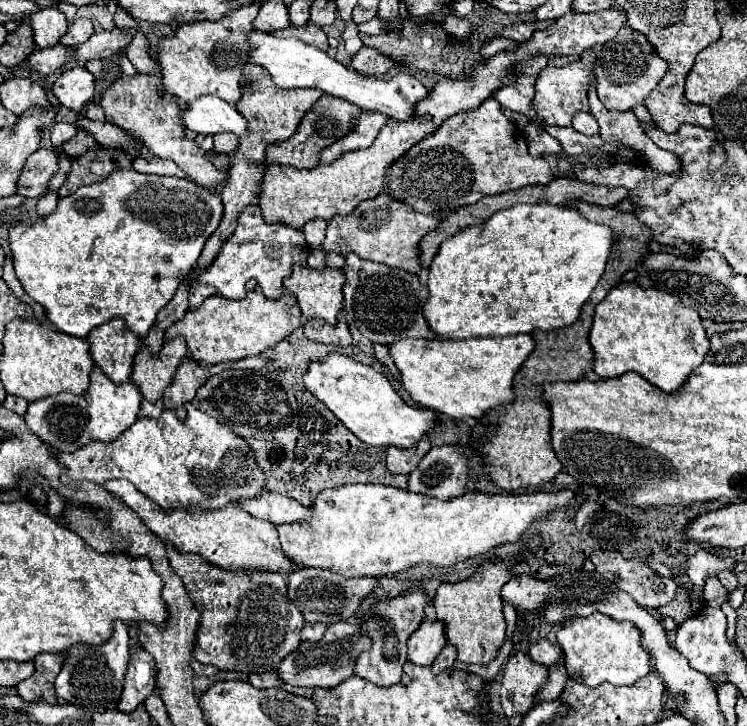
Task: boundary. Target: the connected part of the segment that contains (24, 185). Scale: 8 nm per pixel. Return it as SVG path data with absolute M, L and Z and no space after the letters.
M39 148L35 150L19 176L19 186L17 186L17 194L29 196L29 198L39 198L47 192L49 180L55 176L55 172L59 170L59 156L53 150L47 148Z

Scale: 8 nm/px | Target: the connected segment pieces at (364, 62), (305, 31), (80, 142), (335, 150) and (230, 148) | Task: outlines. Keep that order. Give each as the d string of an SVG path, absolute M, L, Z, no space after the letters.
M363 46L363 48L353 56L351 66L353 66L355 72L363 72L365 76L381 76L381 74L387 74L387 72L395 70L395 68L399 66L399 62L391 60L387 54L379 52L377 48Z
M307 24L307 26L301 26L301 28L291 26L291 28L287 28L287 30L281 30L277 36L285 38L285 36L291 36L291 32L293 32L295 38L299 38L301 42L305 42L305 44L309 44L309 46L315 46L315 48L319 48L319 50L327 50L327 48L329 48L329 44L327 44L327 34L325 34L317 24Z
M79 128L77 134L63 146L63 152L69 156L81 156L89 152L89 148L101 148L101 146L97 144L97 140L93 140L93 136L89 136L89 132Z
M363 112L357 118L357 128L351 134L343 136L341 140L337 140L335 144L331 144L329 148L321 152L321 164L331 164L345 152L369 147L379 134L379 128L385 122L389 122L387 116L381 116L377 112Z
M225 132L225 134L217 134L215 136L215 146L213 146L215 152L219 152L219 154L233 154L237 148L239 148L239 138L235 134Z

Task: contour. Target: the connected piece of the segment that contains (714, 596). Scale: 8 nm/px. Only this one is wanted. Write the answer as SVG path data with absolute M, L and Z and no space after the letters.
M707 576L707 580L705 580L705 598L711 598L715 602L719 602L721 598L727 598L727 590L723 588L723 584L719 582L717 576Z

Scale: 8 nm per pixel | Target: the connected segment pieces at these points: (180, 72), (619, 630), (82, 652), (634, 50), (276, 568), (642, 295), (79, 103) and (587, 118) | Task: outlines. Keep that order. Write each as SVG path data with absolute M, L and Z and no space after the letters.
M259 2L229 12L217 22L183 24L177 32L165 38L159 46L157 60L163 72L163 86L181 102L197 100L197 96L215 94L221 100L235 104L241 98L241 68L245 66L245 36L253 32L253 20L259 12Z
M591 614L587 618L573 618L557 632L557 642L563 648L565 668L571 680L599 686L611 682L629 686L649 674L649 654L639 646L639 630L631 622L617 622L605 614Z
M115 622L115 632L109 638L109 642L101 644L101 646L73 646L71 650L65 652L65 660L63 660L63 668L55 678L55 690L57 690L57 698L75 706L91 706L91 708L99 708L103 706L105 710L115 710L123 692L123 680L125 680L125 668L129 664L129 634L127 634L127 626L121 622Z
M623 26L621 32L617 32L613 40L609 40L609 44L597 48L597 64L595 64L597 96L609 110L629 110L645 102L649 92L661 82L667 70L669 64L653 52L649 40L645 40L641 32L633 32L633 28Z
M109 480L105 488L121 498L129 508L137 512L137 516L145 522L145 526L155 532L163 542L173 544L181 554L197 554L209 564L215 564L225 570L243 570L243 572L279 572L293 574L297 568L289 556L281 552L281 542L277 540L277 528L267 520L257 520L249 516L239 504L229 504L221 510L175 510L165 512L153 500L145 498L129 480Z
M623 282L609 290L609 294L597 304L595 318L589 334L589 342L595 352L595 374L601 378L617 378L625 372L637 372L647 382L657 386L663 392L675 392L687 380L693 368L697 368L709 350L709 338L705 336L705 328L695 310L687 308L677 300L677 296L661 292L657 288L643 290L633 282Z
M85 66L65 70L53 84L53 94L57 96L57 100L73 112L81 112L91 102L93 92L95 78Z
M581 112L581 114L577 114L577 116L573 118L573 128L579 130L581 134L589 134L589 136L599 134L599 124L597 124L597 120L595 120L591 114L585 114L585 112Z

